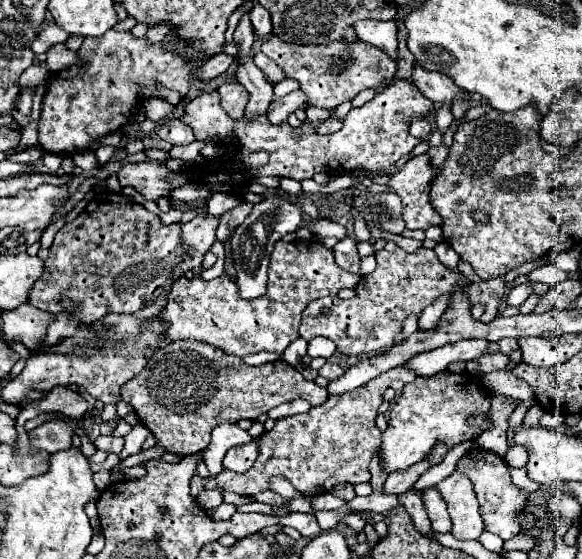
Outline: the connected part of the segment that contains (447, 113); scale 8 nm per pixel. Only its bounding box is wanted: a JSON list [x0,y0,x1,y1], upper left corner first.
[436,104,454,132]

